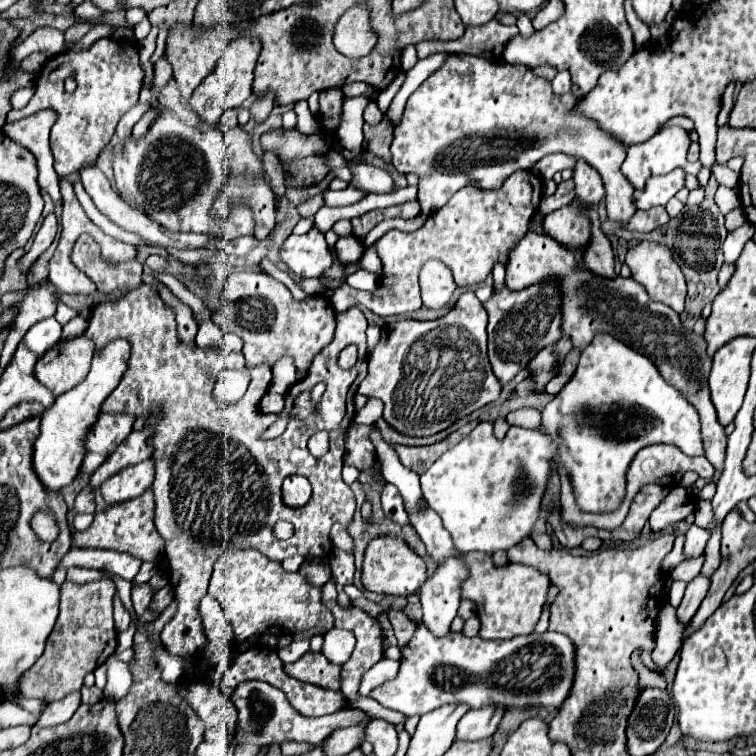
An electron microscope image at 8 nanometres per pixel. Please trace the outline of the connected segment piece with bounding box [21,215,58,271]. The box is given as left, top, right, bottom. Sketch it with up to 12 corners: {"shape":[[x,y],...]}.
{"shape":[[43,220],[31,251],[23,255],[21,269],[34,261],[53,243],[58,221]]}

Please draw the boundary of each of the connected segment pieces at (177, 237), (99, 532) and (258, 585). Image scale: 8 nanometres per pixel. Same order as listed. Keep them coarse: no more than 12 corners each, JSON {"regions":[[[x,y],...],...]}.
{"regions":[[[97,167],[79,169],[97,209],[159,247],[199,249],[215,239],[173,233],[131,209]],[[151,487],[105,507],[79,547],[127,551],[157,561]],[[227,549],[209,591],[237,643],[333,627],[321,589]]]}

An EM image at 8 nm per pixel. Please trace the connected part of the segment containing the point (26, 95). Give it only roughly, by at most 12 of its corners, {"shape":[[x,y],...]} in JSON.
{"shape":[[33,87],[19,89],[13,97],[13,109],[25,107],[33,97]]}

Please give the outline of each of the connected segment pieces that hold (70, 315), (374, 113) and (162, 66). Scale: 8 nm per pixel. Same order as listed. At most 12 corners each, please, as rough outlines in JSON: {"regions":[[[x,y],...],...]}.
{"regions":[[[57,303],[55,319],[67,325],[79,313],[63,303]],[[375,101],[367,105],[363,115],[366,123],[380,123],[383,116]],[[165,57],[155,67],[155,93],[173,77]]]}

